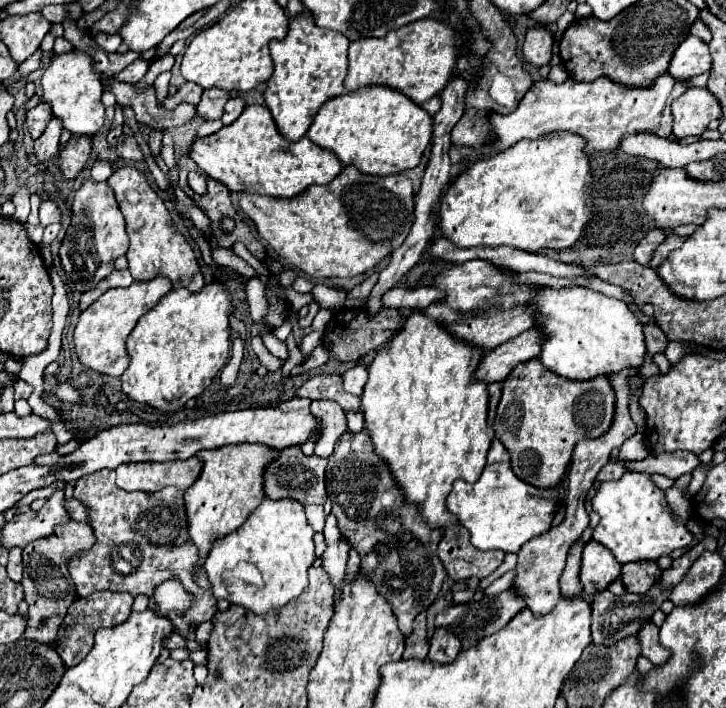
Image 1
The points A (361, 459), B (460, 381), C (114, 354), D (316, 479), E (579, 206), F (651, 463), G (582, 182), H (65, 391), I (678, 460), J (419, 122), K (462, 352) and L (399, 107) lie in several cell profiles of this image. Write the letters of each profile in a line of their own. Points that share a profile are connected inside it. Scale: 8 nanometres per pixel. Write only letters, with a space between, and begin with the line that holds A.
A
B K
C
D
E G
F I
H
J L

